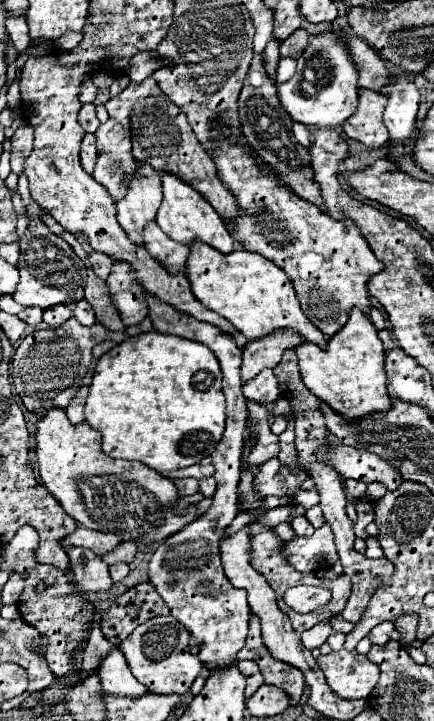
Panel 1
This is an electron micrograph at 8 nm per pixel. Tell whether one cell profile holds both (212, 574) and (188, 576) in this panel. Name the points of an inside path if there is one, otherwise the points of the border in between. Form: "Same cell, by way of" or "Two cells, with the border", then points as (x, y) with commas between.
Same cell, by way of (200, 576)

